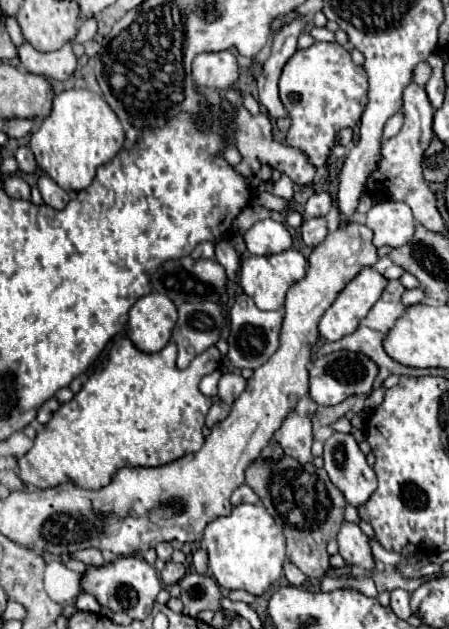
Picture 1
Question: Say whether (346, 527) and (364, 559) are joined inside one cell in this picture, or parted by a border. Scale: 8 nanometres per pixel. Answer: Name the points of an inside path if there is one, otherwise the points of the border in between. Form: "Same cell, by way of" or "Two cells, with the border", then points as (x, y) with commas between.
Same cell, by way of (363, 545)

